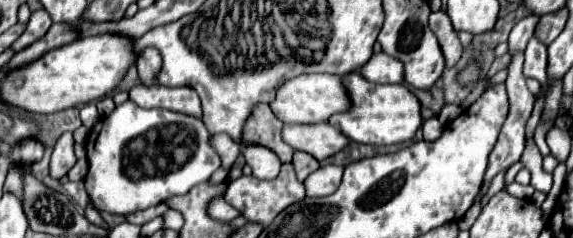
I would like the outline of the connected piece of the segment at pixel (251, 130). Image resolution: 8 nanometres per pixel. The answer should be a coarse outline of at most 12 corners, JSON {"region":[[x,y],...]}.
{"region":[[259,103],[243,127],[241,143],[267,147],[281,163],[295,151],[283,143],[283,123]]}

